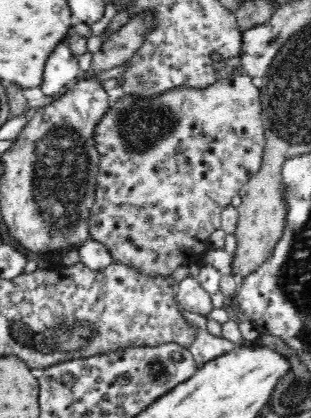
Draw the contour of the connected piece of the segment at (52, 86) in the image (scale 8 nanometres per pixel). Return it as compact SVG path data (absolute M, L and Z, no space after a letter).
M67 41L60 43L48 57L44 67L43 81L38 85L44 96L61 95L70 83L80 76L78 61L68 50Z

